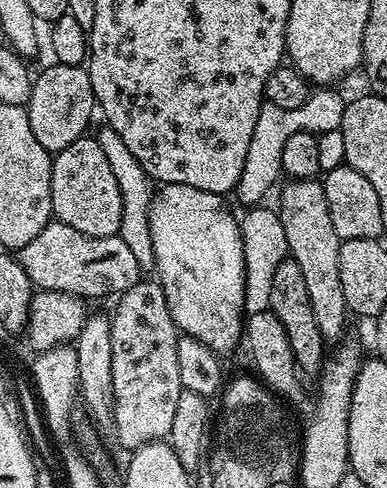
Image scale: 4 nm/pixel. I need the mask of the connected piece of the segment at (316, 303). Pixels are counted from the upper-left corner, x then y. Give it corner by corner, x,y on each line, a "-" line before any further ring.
316,178
289,179
286,183
288,184
280,194
278,211
282,228
286,233
289,255
302,269
319,332
327,343
337,343
342,338
340,336
348,318
348,311
343,297
342,278
339,277
338,271
341,240
334,230
334,222
331,221
324,186

